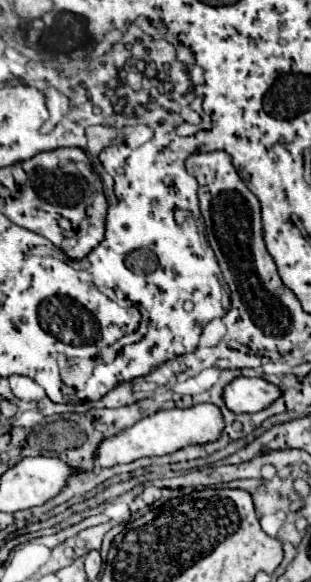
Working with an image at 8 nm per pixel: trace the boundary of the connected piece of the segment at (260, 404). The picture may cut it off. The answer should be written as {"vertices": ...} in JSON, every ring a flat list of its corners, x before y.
{"vertices":[[236,378,224,390,226,406,232,412,254,414,268,408,280,398,280,388,264,378]]}

